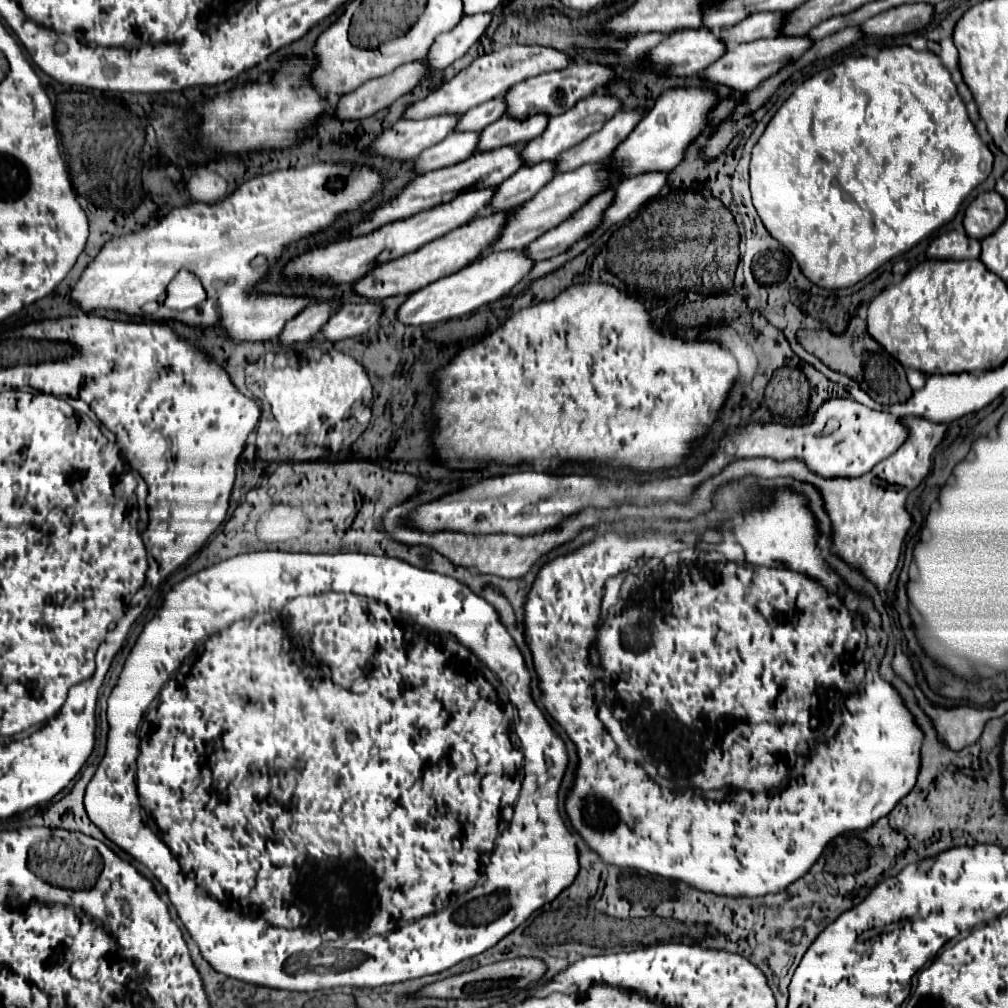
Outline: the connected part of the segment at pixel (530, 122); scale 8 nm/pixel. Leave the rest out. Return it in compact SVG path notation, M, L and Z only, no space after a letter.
M537 112L523 120L513 116L501 116L497 122L493 122L481 132L477 150L483 152L483 148L491 150L491 148L501 148L503 144L519 144L519 140L527 144L547 128L547 122L549 118L543 112Z

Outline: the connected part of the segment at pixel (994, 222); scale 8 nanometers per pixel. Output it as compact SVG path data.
M993 192L979 194L965 210L963 226L969 236L975 236L977 240L989 236L999 228L999 224L1007 216L1007 204L1003 196Z

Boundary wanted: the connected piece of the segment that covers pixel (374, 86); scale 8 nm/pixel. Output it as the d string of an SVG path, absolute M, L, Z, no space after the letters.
M415 60L415 62L409 62L409 64L403 64L399 68L395 68L395 72L387 74L387 76L381 76L381 78L373 78L373 80L367 80L365 84L361 84L357 90L349 92L349 94L343 94L339 98L339 104L337 104L337 110L335 114L339 118L349 118L349 120L359 120L359 118L367 118L367 116L373 116L375 112L387 108L389 104L393 104L397 98L401 98L403 94L411 92L421 80L429 78L429 70L427 70L427 60Z

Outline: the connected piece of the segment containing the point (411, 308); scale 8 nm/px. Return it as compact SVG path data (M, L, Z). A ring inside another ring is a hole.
M503 250L503 252L489 252L483 258L467 264L459 272L439 278L437 282L431 282L415 292L409 294L407 302L399 308L397 316L403 324L421 326L421 324L433 324L441 320L461 318L467 316L481 306L489 302L497 302L499 298L507 296L513 286L517 286L535 266L535 260L527 256L525 250Z

